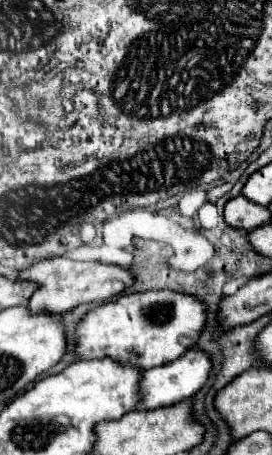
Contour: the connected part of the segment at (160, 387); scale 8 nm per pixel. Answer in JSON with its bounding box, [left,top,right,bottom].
[142,350,212,410]

